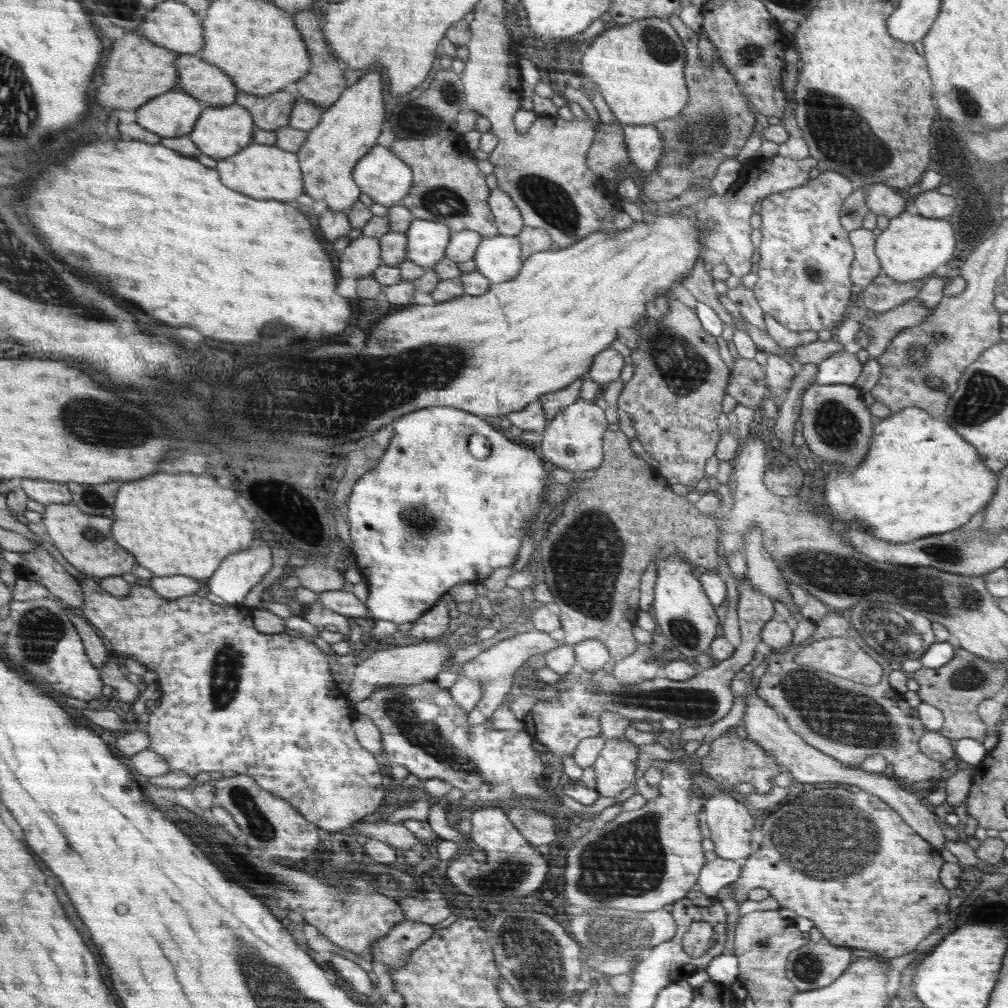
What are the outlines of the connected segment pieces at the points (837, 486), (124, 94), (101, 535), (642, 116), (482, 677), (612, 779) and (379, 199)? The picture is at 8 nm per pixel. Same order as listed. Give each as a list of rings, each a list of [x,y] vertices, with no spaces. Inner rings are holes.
[[[910,406],[878,421],[868,456],[860,466],[852,470],[836,467],[825,476],[824,506],[836,522],[862,524],[875,536],[894,544],[912,542],[964,526],[992,500],[997,478],[998,473],[986,468],[980,460],[976,447],[962,440],[948,424],[944,424],[944,420],[932,418],[924,409]]]
[[[134,31],[114,42],[112,52],[102,66],[102,84],[96,88],[96,102],[102,106],[118,108],[118,110],[136,110],[146,104],[150,98],[166,94],[178,85],[178,65],[176,62],[180,52],[154,44]],[[134,32],[134,34],[132,34]]]
[[[70,502],[46,505],[42,521],[54,546],[66,558],[68,564],[72,564],[83,574],[98,578],[121,577],[122,574],[130,573],[132,568],[137,569],[132,553],[126,552],[112,534],[112,518],[89,515]]]
[[[655,17],[605,30],[585,50],[580,67],[584,76],[597,86],[607,107],[620,124],[655,125],[674,118],[687,106],[689,88],[685,79],[686,54],[686,46],[668,20]]]
[[[534,631],[526,634],[517,635],[515,638],[507,638],[495,643],[493,646],[478,654],[476,658],[462,663],[462,674],[468,678],[479,680],[483,683],[484,694],[476,705],[475,709],[483,712],[487,720],[490,720],[500,705],[513,696],[512,687],[515,686],[517,673],[524,664],[528,664],[528,658],[536,653],[548,653],[559,645],[549,632]]]
[[[606,738],[604,748],[593,764],[596,790],[606,798],[617,797],[636,781],[635,772],[639,749],[637,745],[619,738]]]
[[[382,145],[372,147],[356,165],[354,181],[374,203],[391,207],[412,188],[413,175],[406,161]]]

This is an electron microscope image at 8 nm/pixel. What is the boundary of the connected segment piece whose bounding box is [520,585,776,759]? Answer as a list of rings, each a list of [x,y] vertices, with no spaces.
[[[744,585],[740,588],[738,600],[738,621],[740,622],[741,644],[727,660],[718,661],[712,668],[702,669],[696,676],[684,681],[677,681],[659,675],[652,680],[638,684],[620,683],[608,671],[601,679],[593,681],[602,670],[582,670],[575,675],[572,670],[563,675],[562,682],[555,684],[557,695],[551,699],[536,700],[531,710],[520,723],[526,733],[536,735],[536,740],[547,746],[548,750],[562,759],[573,756],[576,747],[584,738],[598,736],[600,718],[603,712],[613,712],[619,718],[634,723],[637,721],[656,722],[663,718],[678,721],[681,728],[699,728],[712,726],[722,718],[734,704],[734,691],[730,688],[732,679],[742,668],[754,659],[762,646],[763,628],[776,617],[774,600],[762,592]]]

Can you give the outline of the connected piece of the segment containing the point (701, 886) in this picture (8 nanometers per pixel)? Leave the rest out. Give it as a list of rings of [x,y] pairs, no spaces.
[[[717,858],[708,861],[698,879],[698,890],[704,896],[716,897],[723,886],[731,885],[741,875],[743,862]]]

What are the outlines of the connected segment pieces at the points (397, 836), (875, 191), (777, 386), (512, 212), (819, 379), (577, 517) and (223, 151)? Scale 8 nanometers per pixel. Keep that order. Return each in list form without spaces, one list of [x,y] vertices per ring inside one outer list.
[[[388,821],[361,822],[353,824],[353,827],[358,827],[361,834],[366,835],[368,839],[376,839],[380,842],[385,842],[393,846],[397,851],[401,849],[419,849],[419,840],[417,836],[410,832],[401,822],[390,823]]]
[[[874,183],[865,192],[865,203],[870,212],[896,218],[901,212],[910,209],[910,203],[900,194],[882,183]]]
[[[768,352],[767,364],[764,366],[765,383],[770,389],[770,396],[778,401],[790,382],[794,382],[797,367],[784,356]]]
[[[491,189],[489,204],[495,215],[498,234],[516,236],[524,228],[521,212],[507,192]]]
[[[844,349],[831,354],[818,365],[815,382],[818,384],[855,385],[861,375],[863,364],[855,354]]]
[[[620,429],[606,433],[603,464],[595,468],[592,478],[579,475],[571,483],[574,488],[563,502],[562,515],[547,526],[548,534],[540,542],[540,560],[546,572],[544,582],[552,584],[553,602],[560,608],[558,618],[565,634],[564,643],[574,646],[583,640],[598,639],[604,642],[611,660],[615,661],[630,656],[638,648],[632,627],[636,626],[638,614],[638,584],[652,558],[652,544],[654,552],[658,552],[660,542],[674,542],[678,554],[702,571],[716,571],[720,551],[716,537],[718,518],[701,513],[684,496],[676,496],[659,471],[634,454],[629,439]]]
[[[234,104],[226,107],[210,107],[204,110],[199,122],[194,126],[190,139],[202,153],[216,161],[238,155],[243,148],[252,144],[256,132],[254,118],[248,109]]]

